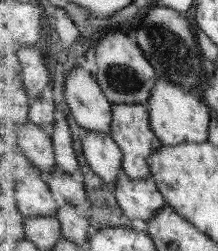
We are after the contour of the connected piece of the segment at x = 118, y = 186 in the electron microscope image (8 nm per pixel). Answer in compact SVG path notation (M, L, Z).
M122 172L115 184L115 195L122 210L131 218L150 220L158 209L168 206L153 175L134 180Z

